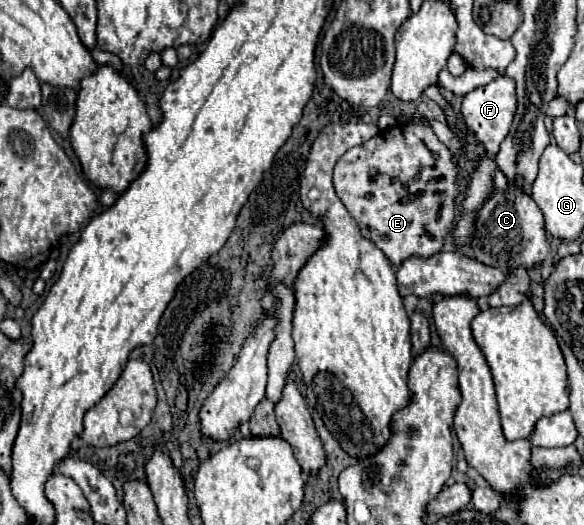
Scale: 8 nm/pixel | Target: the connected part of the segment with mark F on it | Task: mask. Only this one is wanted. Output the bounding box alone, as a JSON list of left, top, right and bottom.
[462,74,518,154]

